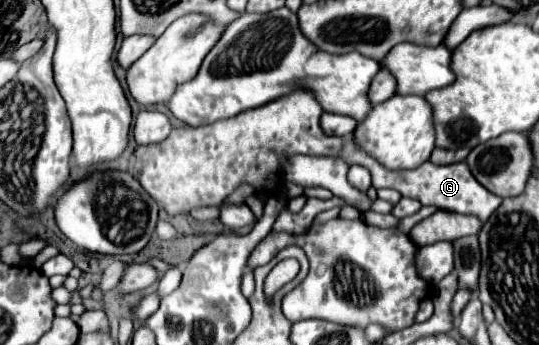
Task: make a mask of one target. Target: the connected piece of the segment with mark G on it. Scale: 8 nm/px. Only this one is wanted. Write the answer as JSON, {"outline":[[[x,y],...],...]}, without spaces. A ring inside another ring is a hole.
{"outline":[[[347,137],[341,151],[339,151],[341,159],[351,159],[349,163],[359,163],[363,167],[367,167],[371,171],[373,177],[373,187],[381,189],[381,187],[391,187],[395,191],[399,191],[403,197],[411,197],[417,199],[421,205],[435,205],[437,209],[445,209],[445,211],[455,211],[455,213],[463,213],[463,215],[477,215],[481,221],[489,219],[489,215],[501,205],[501,197],[489,193],[469,171],[469,167],[465,163],[451,163],[451,165],[433,165],[431,161],[423,163],[417,169],[407,169],[407,171],[393,171],[383,167],[377,159],[373,159],[369,153],[365,153],[355,137]]]}

